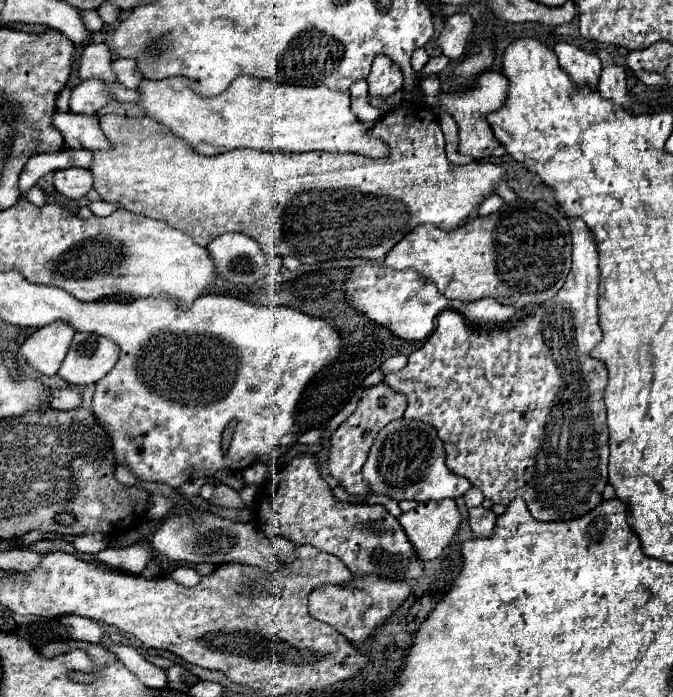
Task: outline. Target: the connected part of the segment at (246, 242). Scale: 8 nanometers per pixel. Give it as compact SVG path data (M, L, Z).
M228 232L214 238L206 248L224 280L232 284L254 284L264 278L268 256L250 236Z

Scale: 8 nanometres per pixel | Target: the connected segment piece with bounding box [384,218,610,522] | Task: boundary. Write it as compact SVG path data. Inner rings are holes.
M568 218L568 220L570 220L570 232L572 232L572 270L566 276L566 282L558 290L558 294L552 300L546 300L536 310L536 314L530 314L512 326L504 326L504 328L496 328L496 330L474 330L464 322L464 318L460 314L456 314L454 310L444 310L438 316L434 334L426 340L426 344L420 350L416 350L408 356L408 364L402 370L384 376L384 384L388 384L392 390L406 396L408 408L406 408L404 416L408 420L410 418L424 420L438 430L438 436L444 440L444 448L446 448L446 464L454 474L468 478L494 504L508 504L516 496L524 496L528 502L530 514L536 520L544 520L544 522L572 520L572 518L582 516L584 512L590 512L602 500L602 490L608 482L610 450L608 450L606 404L604 404L604 388L608 384L608 370L602 360L592 358L592 350L602 340L602 330L598 324L598 244L594 240L594 234L586 228L586 224L580 218L578 220Z

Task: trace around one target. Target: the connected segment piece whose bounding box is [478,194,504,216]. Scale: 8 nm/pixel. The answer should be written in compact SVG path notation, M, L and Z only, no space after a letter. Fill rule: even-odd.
M492 194L492 196L488 196L488 200L484 200L482 204L480 204L480 208L478 208L478 214L480 216L486 216L486 214L492 214L492 212L496 212L500 206L502 206L504 202L496 196L496 194Z

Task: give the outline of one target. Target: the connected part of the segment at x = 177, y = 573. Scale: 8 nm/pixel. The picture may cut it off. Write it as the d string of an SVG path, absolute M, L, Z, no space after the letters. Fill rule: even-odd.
M176 568L176 570L170 570L166 572L166 578L182 584L182 586L196 586L200 582L200 576L192 570L192 568Z

